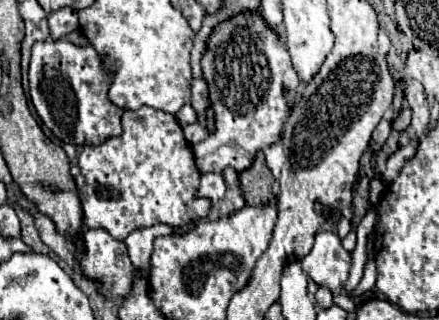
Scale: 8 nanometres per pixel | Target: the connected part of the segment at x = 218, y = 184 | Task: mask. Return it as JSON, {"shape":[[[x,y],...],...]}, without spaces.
{"shape":[[[202,174],[202,182],[196,192],[196,198],[208,198],[216,202],[224,196],[224,192],[226,192],[226,184],[222,174]]]}

